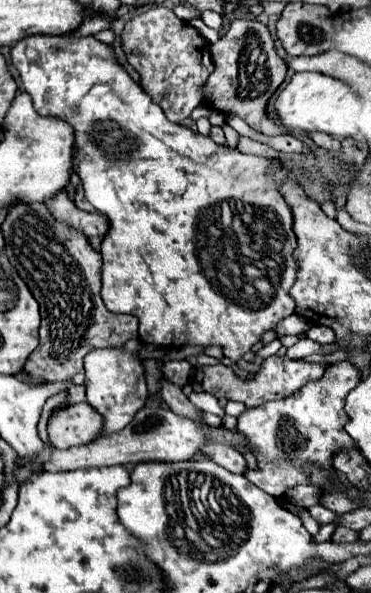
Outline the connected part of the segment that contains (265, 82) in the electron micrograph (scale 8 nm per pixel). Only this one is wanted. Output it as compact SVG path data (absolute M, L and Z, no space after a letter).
M248 17L236 19L230 25L230 31L210 45L210 53L216 69L204 85L206 105L214 107L220 113L238 115L254 131L262 135L288 135L290 131L276 119L270 119L266 113L268 99L282 85L288 71L284 59L276 53L268 27L258 23L256 19L248 19Z

